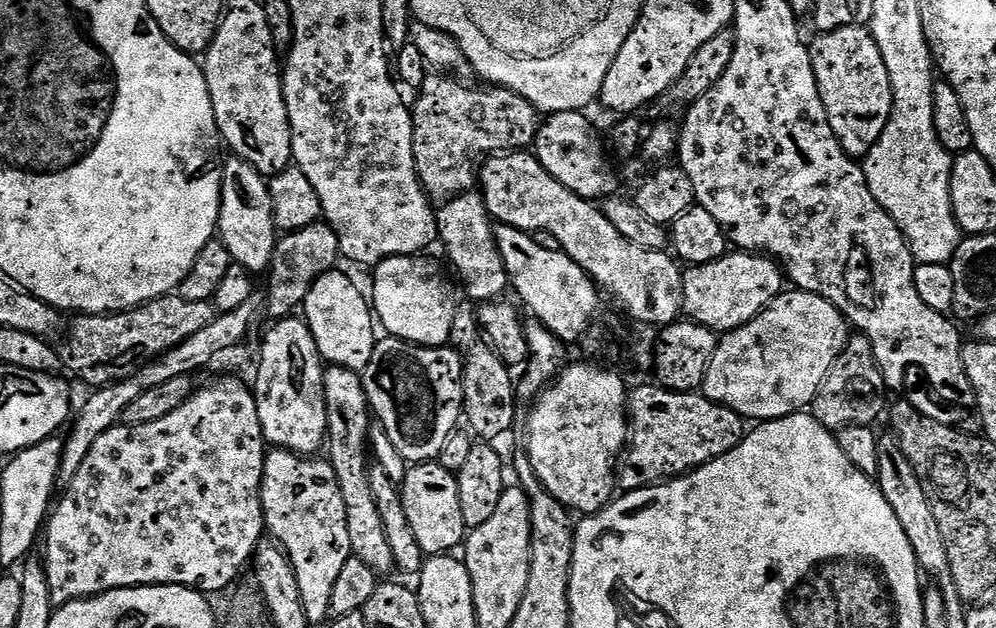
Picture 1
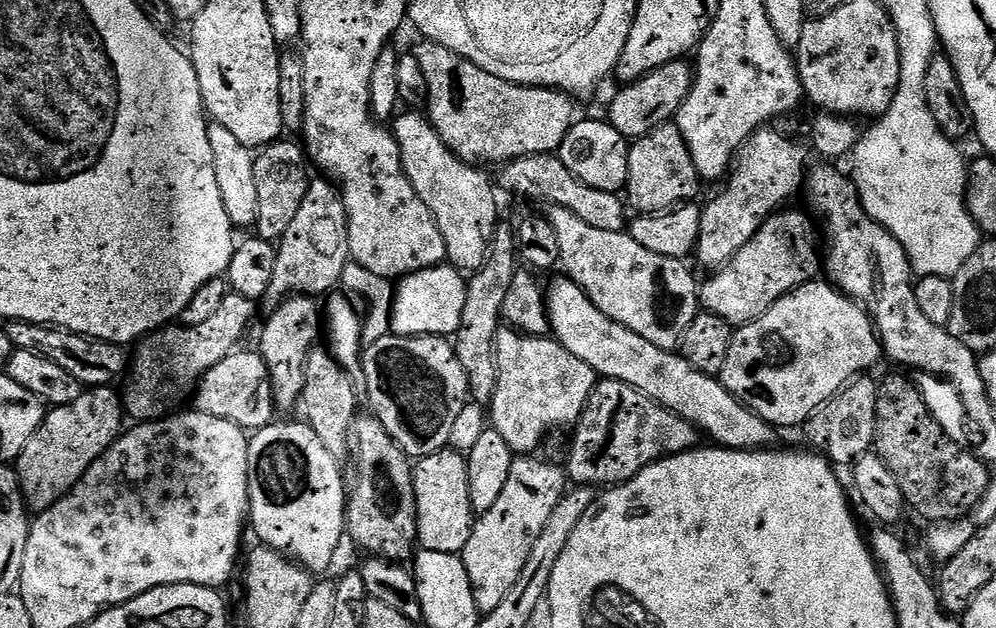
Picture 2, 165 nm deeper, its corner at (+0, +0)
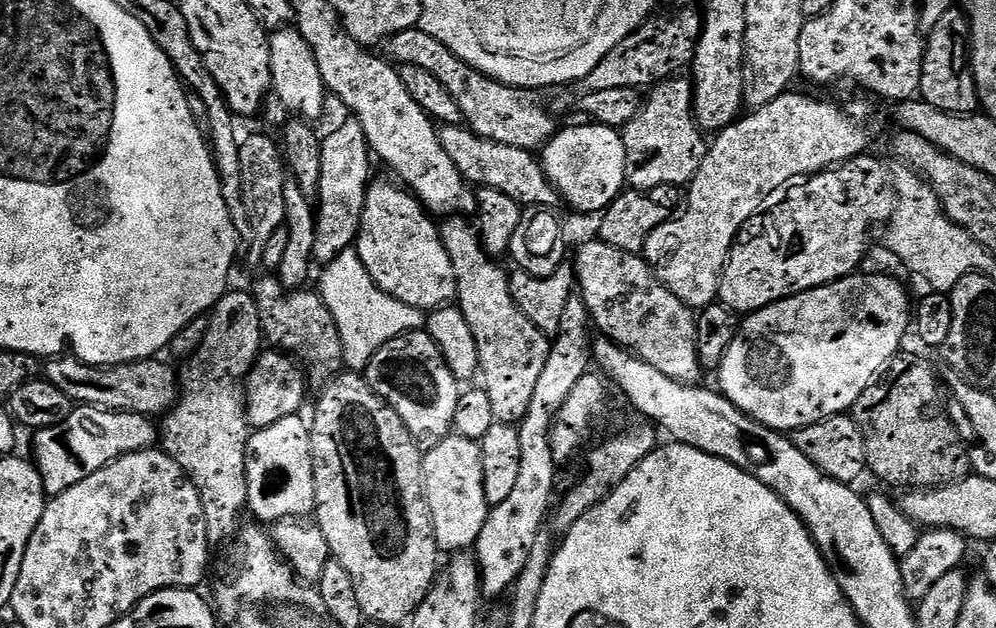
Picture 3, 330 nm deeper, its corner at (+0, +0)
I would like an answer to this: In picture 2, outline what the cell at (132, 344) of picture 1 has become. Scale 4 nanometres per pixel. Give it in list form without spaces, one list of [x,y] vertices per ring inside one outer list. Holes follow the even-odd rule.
[[[230,294],[226,302],[222,302],[218,314],[214,318],[204,322],[202,326],[185,328],[183,326],[169,326],[159,332],[152,333],[151,336],[144,337],[135,345],[134,351],[130,356],[130,367],[123,381],[124,392],[122,391],[122,403],[124,411],[129,417],[132,416],[136,422],[155,422],[163,420],[169,415],[170,410],[175,404],[180,404],[184,400],[184,395],[191,393],[199,384],[201,378],[205,376],[218,362],[222,362],[232,352],[241,347],[240,339],[248,332],[248,327],[252,324],[252,319],[256,316],[257,301],[250,298]]]

